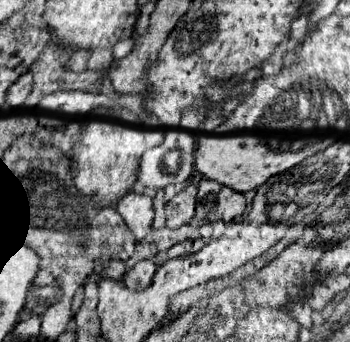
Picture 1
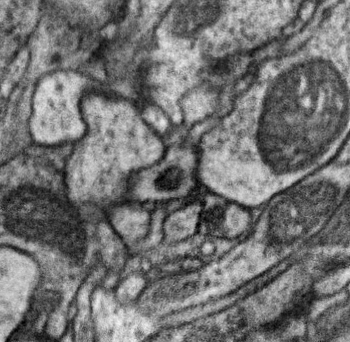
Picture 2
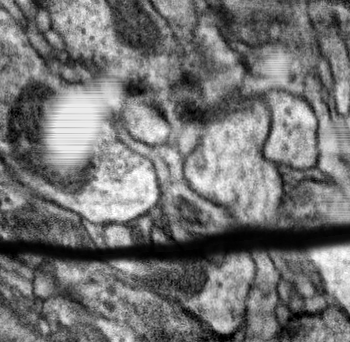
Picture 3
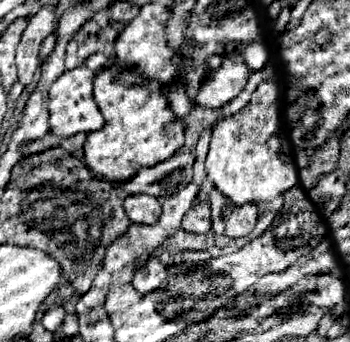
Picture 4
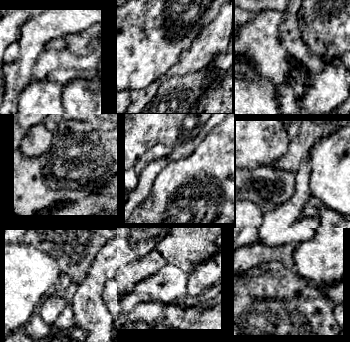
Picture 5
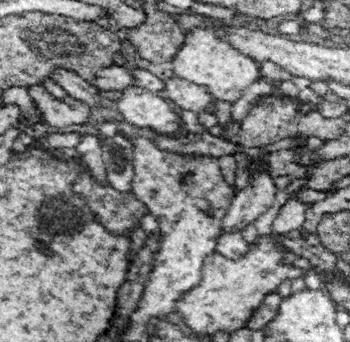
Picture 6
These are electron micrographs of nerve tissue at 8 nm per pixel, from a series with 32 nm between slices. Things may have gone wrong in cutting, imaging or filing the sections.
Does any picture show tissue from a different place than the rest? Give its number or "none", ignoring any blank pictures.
6

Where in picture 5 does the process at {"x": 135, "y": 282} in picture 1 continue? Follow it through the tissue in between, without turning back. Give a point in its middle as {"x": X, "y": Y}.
{"x": 37, "y": 141}

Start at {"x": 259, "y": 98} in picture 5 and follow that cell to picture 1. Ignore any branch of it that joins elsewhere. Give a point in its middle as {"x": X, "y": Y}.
{"x": 107, "y": 162}

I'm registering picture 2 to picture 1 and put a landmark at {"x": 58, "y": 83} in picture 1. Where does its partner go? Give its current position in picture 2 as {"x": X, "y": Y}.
{"x": 54, "y": 62}

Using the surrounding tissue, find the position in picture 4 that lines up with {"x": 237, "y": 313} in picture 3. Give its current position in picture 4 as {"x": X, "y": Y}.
{"x": 121, "y": 341}

